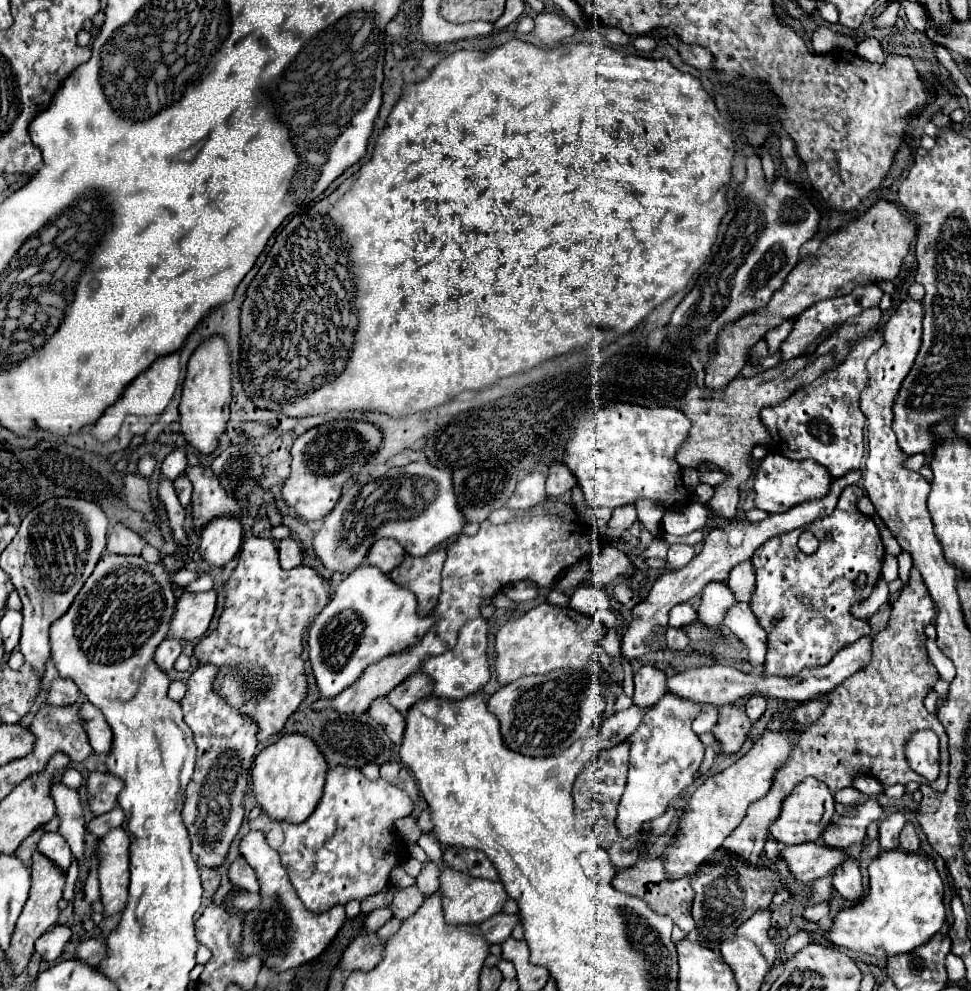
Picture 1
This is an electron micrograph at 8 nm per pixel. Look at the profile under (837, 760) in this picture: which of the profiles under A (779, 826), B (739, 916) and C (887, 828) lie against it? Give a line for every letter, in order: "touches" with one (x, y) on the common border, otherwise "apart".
A: touches (791, 791)
B: touches (744, 864)
C: apart

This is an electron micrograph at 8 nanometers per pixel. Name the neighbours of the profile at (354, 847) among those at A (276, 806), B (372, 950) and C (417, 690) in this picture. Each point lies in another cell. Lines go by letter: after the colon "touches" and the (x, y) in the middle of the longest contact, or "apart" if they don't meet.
A: touches (315, 805)
B: apart
C: apart

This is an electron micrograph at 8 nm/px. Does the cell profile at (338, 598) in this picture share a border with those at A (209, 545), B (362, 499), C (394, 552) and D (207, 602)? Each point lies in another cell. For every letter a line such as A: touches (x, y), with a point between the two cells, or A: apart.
A: apart
B: touches (356, 568)
C: touches (376, 567)
D: apart

